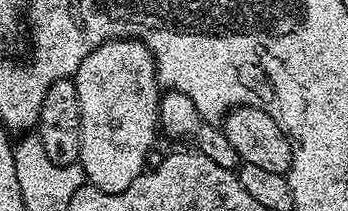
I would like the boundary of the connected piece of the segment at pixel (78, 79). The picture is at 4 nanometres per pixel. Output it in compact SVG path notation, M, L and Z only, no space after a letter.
M114 39L104 42L98 49L92 50L88 58L84 58L79 66L79 70L72 77L76 86L76 94L80 94L80 169L87 176L89 187L104 190L104 194L120 194L120 190L128 190L132 182L147 167L146 155L150 152L150 147L154 144L154 135L159 135L160 125L158 122L158 101L160 99L160 85L158 82L158 72L154 68L154 56L139 40L135 39Z

